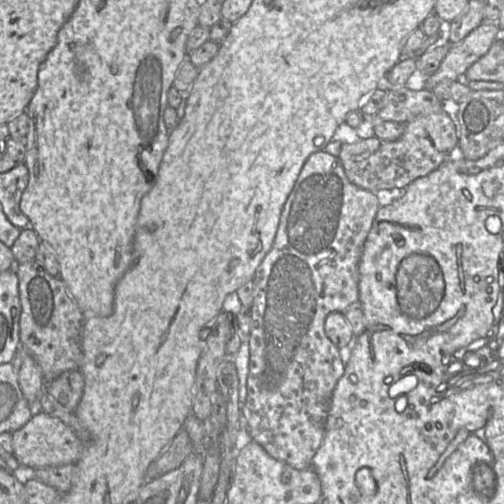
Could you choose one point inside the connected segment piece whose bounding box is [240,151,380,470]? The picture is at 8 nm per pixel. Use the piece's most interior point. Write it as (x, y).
(311, 270)

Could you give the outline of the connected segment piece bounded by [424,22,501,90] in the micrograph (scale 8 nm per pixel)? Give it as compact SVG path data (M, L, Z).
M482 22L462 41L451 45L438 69L427 77L424 89L432 90L444 80L458 80L474 62L488 52L500 36L501 30L497 23Z

